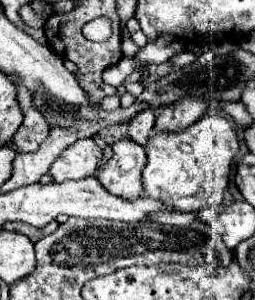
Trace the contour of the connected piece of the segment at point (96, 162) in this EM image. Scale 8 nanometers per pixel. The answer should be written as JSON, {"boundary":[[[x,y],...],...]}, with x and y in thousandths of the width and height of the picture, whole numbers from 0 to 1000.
{"boundary":[[[314,463],[275,483],[196,557],[204,603],[259,597],[329,597],[384,577],[400,550],[400,497],[369,477],[369,463]]]}

